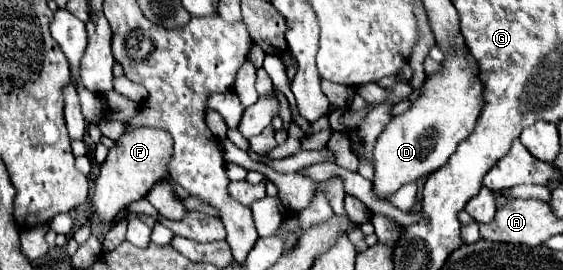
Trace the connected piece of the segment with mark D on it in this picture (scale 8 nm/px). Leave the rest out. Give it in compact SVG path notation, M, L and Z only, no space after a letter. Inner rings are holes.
M464 57L442 61L442 71L426 77L422 95L412 103L410 111L394 117L378 137L374 147L374 193L386 199L404 183L416 181L440 169L456 151L458 143L466 139L482 111L482 81L474 75L472 63Z

